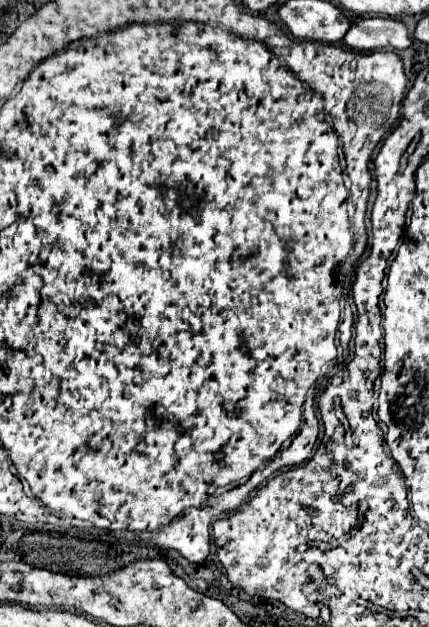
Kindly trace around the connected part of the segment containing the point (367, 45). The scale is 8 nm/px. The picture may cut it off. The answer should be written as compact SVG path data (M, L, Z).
M371 17L363 19L347 31L343 43L359 51L377 51L377 49L407 49L411 37L407 27L391 17Z

